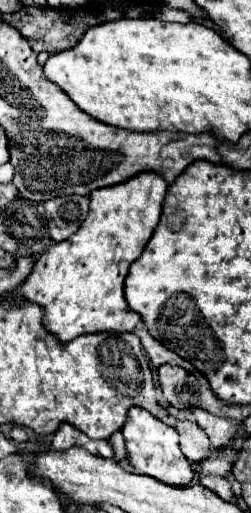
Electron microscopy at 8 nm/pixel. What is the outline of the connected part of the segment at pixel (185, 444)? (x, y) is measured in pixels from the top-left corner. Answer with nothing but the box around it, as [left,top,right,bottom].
[176,421,210,459]

